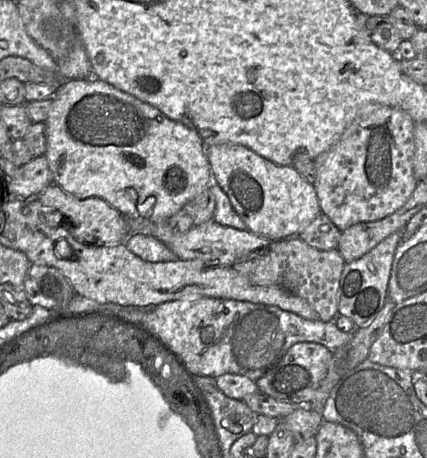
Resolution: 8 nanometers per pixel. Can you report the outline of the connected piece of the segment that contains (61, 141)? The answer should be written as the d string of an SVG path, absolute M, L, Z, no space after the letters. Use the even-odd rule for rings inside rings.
M89 77L62 81L61 86L52 96L52 103L45 121L45 126L46 152L44 155L47 158L49 169L53 175L53 183L78 199L100 197L126 218L141 217L153 222L165 222L172 215L181 211L186 203L196 198L205 188L210 187L212 183L211 167L205 154L206 147L193 130L181 122L168 118L156 107L98 78Z

